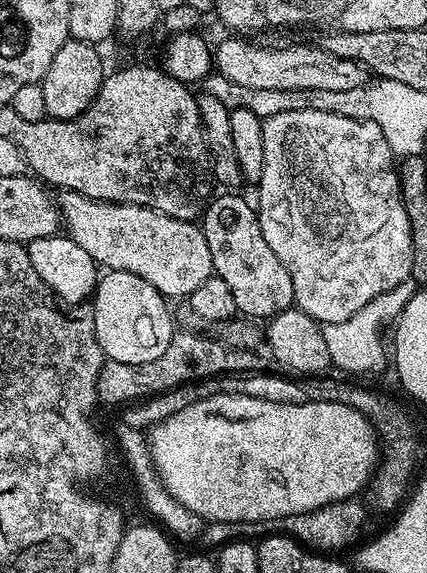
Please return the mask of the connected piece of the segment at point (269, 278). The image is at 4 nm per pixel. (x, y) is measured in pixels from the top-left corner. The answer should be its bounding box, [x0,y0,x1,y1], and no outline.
[202,193,294,321]

